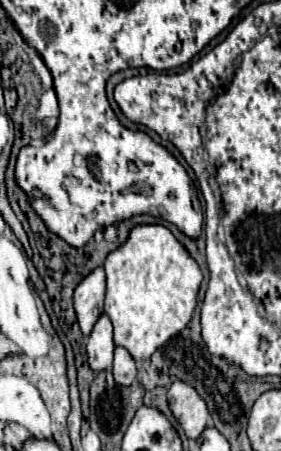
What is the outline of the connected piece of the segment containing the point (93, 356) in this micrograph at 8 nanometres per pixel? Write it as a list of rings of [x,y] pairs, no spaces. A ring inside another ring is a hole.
[[[102,314],[98,318],[98,322],[94,324],[90,336],[88,336],[88,344],[86,344],[86,352],[88,352],[88,364],[94,372],[106,370],[112,366],[112,354],[114,354],[114,340],[112,340],[112,322],[106,314]]]

